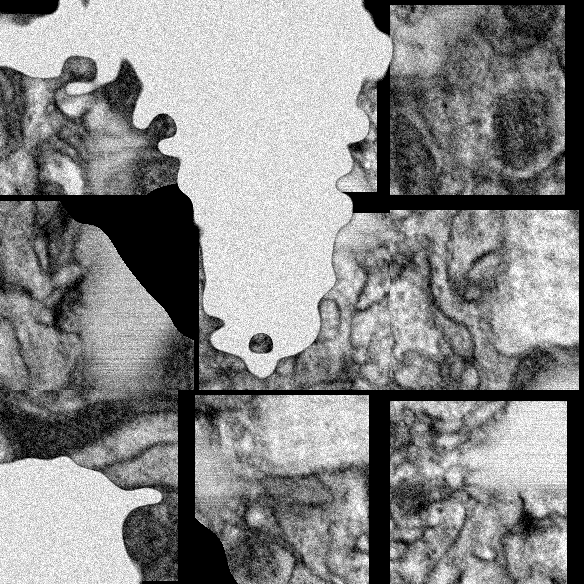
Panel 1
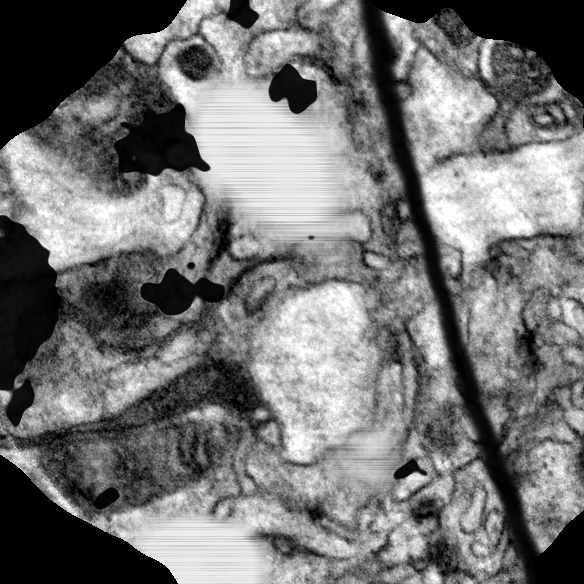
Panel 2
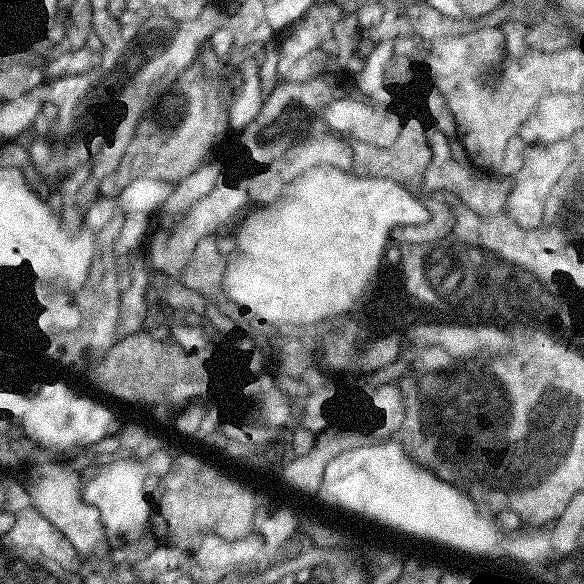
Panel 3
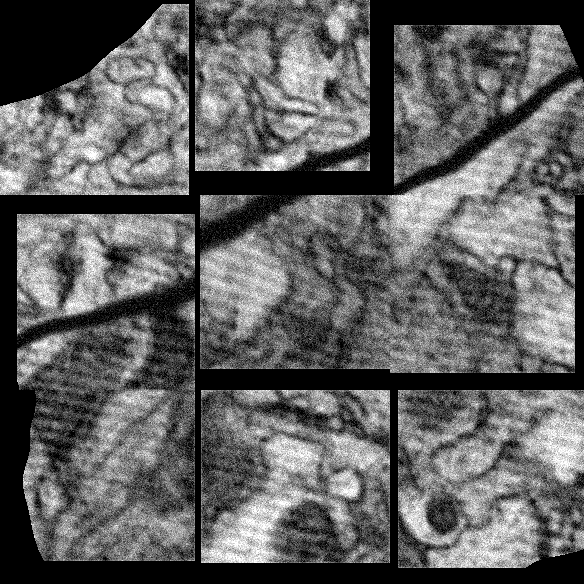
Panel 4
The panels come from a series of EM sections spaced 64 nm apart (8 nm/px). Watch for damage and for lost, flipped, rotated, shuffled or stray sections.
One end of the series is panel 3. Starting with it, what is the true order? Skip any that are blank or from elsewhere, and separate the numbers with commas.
3, 2, 4, 1

